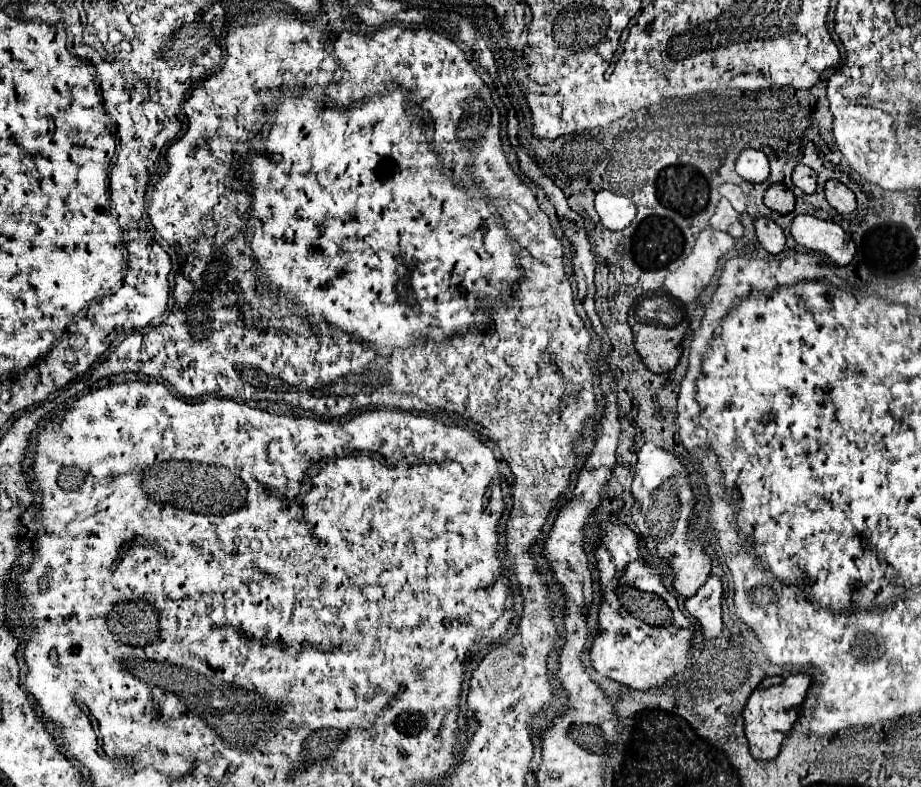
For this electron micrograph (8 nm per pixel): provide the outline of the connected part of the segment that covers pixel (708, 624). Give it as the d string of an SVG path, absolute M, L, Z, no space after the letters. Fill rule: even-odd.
M711 576L705 586L699 588L697 596L685 600L687 612L701 624L701 632L705 640L717 638L723 630L723 620L721 620L721 578Z

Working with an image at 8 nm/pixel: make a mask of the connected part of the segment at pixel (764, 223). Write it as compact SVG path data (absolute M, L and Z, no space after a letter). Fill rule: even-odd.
M767 216L757 218L753 222L753 226L755 226L755 234L757 234L759 244L769 254L779 254L785 248L785 234L783 234L783 230L771 218L767 218Z

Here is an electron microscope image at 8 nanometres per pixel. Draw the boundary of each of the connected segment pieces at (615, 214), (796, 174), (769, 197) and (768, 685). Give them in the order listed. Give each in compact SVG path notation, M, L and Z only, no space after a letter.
M601 190L595 196L595 210L601 218L601 224L609 230L627 228L637 214L635 204L627 196L613 194L609 190Z
M799 164L799 166L793 170L791 180L793 180L793 184L795 184L797 188L801 188L805 194L813 194L815 188L817 188L817 176L815 176L815 172L813 172L809 166L805 166L805 164Z
M773 184L763 198L765 206L779 212L779 214L789 214L795 208L795 196L785 184Z
M797 674L797 676L787 676L783 680L773 680L773 682L771 678L765 678L751 692L743 708L743 724L745 724L745 736L749 740L751 756L755 760L773 760L779 754L781 742L785 740L791 726L795 724L809 686L811 686L811 678L807 674Z

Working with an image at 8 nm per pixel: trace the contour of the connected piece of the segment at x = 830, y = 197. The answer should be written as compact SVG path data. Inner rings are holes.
M829 180L825 184L825 198L839 214L851 214L857 210L855 194L845 184L841 184L837 180Z

